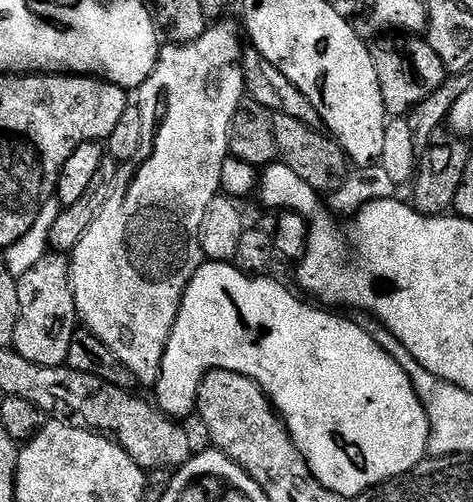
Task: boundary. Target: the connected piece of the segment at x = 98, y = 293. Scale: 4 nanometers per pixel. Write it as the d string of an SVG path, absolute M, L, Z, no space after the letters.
M223 19L211 24L206 33L200 35L200 39L196 39L192 43L187 45L166 43L159 48L158 62L152 75L148 75L148 79L136 93L136 97L138 97L136 104L144 119L144 135L146 136L144 152L137 164L133 166L134 174L126 182L123 180L107 197L106 205L100 211L96 223L92 223L92 227L88 227L84 239L80 239L80 243L69 258L70 285L74 288L74 302L78 308L81 324L89 332L97 335L108 347L112 347L116 359L120 359L120 363L128 366L139 386L141 384L150 385L150 387L157 386L166 344L172 335L172 327L176 323L178 312L182 306L182 296L184 291L189 289L190 280L196 275L196 271L204 264L200 247L200 223L204 223L204 211L208 211L208 203L212 203L212 199L219 196L222 188L220 171L224 167L226 158L230 156L230 124L246 93L246 80L242 70L243 52L244 41L242 45L241 39L238 38L238 29L230 22L230 19Z

